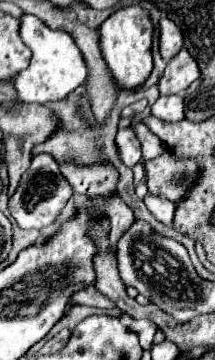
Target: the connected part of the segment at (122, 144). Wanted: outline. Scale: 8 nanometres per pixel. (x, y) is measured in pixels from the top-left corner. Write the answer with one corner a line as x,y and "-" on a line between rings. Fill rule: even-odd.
129,127
117,133
115,145
117,145
117,151
119,151
119,159
121,159
127,167
133,167
135,163
141,161
141,145
139,145
135,133
133,133

